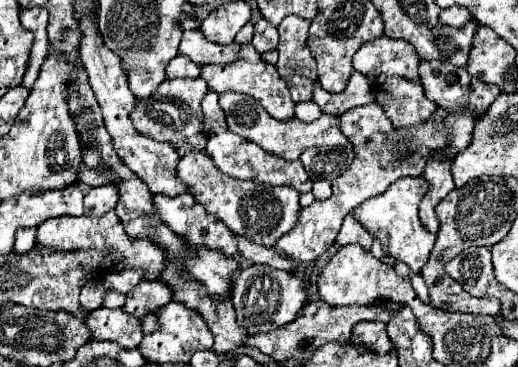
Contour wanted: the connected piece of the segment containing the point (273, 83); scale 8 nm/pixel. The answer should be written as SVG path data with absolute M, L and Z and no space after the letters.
M246 43L240 47L238 59L234 59L234 63L226 63L226 65L202 65L200 67L202 73L200 77L208 83L208 87L216 93L224 93L224 91L238 91L238 93L246 93L250 97L254 97L256 101L260 101L260 105L276 119L290 119L294 117L294 101L290 97L290 89L286 85L286 81L278 75L276 67L266 63L260 53L252 47L252 43Z

